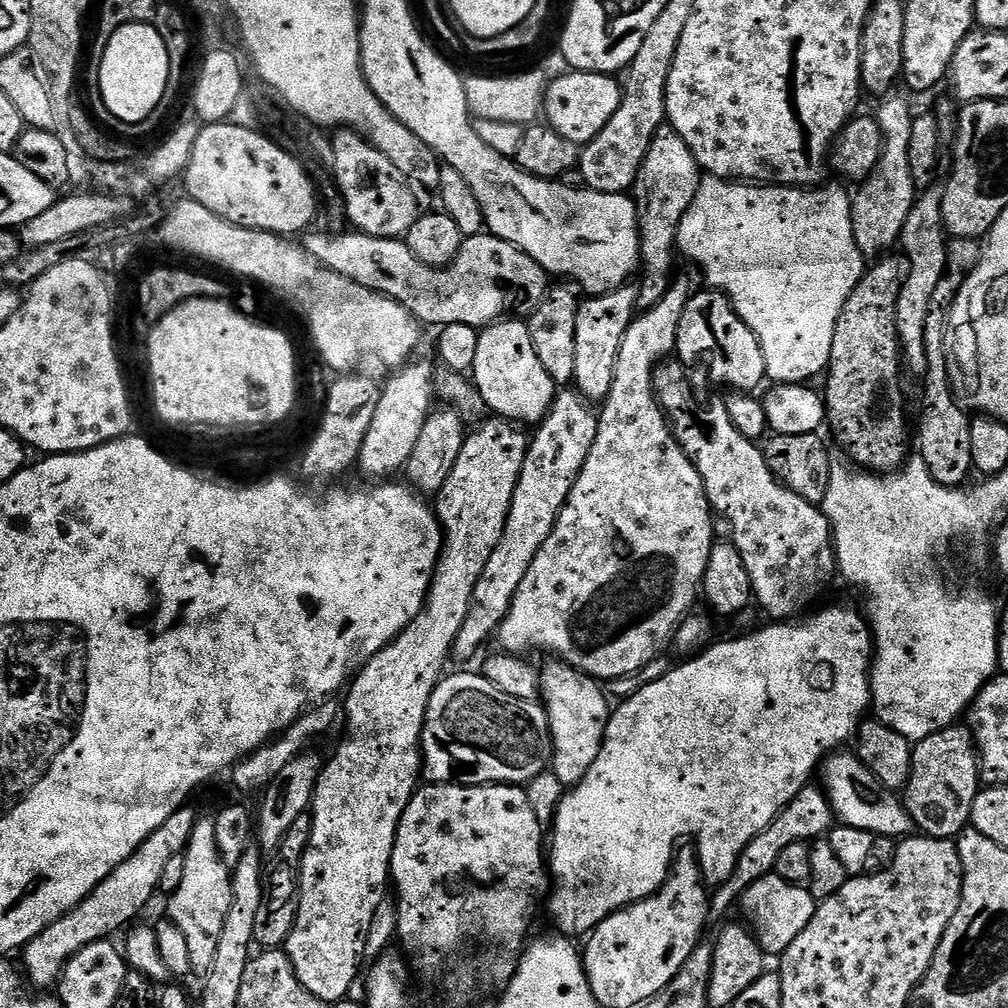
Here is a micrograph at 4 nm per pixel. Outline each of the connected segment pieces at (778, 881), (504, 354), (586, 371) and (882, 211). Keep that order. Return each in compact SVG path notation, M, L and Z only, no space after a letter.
M769 874L751 884L742 897L744 912L748 915L747 923L754 933L760 949L769 957L776 958L783 954L790 942L806 930L810 918L814 918L817 901L807 887L791 884L775 874Z
M504 318L479 333L471 375L476 375L474 388L480 391L489 413L501 420L510 420L517 426L539 425L550 410L558 386L546 374L538 354L534 354L534 342L530 342L530 330L520 318Z
M632 286L608 292L605 296L585 299L578 310L578 330L574 350L574 387L585 400L602 402L610 394L610 382L614 382L614 362L618 358L618 346L637 315L637 289Z
M894 97L885 99L876 111L876 119L884 136L884 149L878 166L859 185L860 193L855 193L852 202L854 238L861 253L868 258L876 258L895 249L892 247L899 242L912 207L915 209L918 204L918 189L910 170L910 130L914 116L908 113L906 101Z

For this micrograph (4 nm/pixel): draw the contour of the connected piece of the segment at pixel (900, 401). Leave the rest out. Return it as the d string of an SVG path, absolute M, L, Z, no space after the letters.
M896 254L877 259L873 263L877 264L865 271L850 294L838 318L838 326L834 326L834 346L830 350L830 362L826 369L828 381L822 387L826 424L829 429L832 427L833 438L853 456L851 459L861 469L873 474L891 474L903 468L910 456L908 416L904 413L904 388L900 385L902 353L896 329L898 294L900 285L904 283L906 264L901 257L900 261L892 255Z

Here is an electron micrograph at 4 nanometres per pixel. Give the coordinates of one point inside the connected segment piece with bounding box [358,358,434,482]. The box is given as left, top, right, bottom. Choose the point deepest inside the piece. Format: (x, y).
(403, 406)

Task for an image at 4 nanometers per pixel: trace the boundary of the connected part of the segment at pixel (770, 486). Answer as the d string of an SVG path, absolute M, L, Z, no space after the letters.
M672 358L660 365L654 374L654 390L667 416L672 435L682 446L682 450L695 464L698 474L704 483L708 495L708 503L713 513L728 519L732 527L731 543L742 554L742 562L746 566L746 574L752 579L752 594L755 603L761 604L772 615L776 622L788 622L799 612L807 613L812 603L820 596L824 583L833 575L837 575L836 550L832 547L832 528L823 511L817 505L806 502L806 498L798 498L786 485L781 484L770 470L763 451L753 441L747 440L730 422L728 405L722 399L712 400L709 404L696 404L692 397L692 384L688 381L689 369L679 359Z

